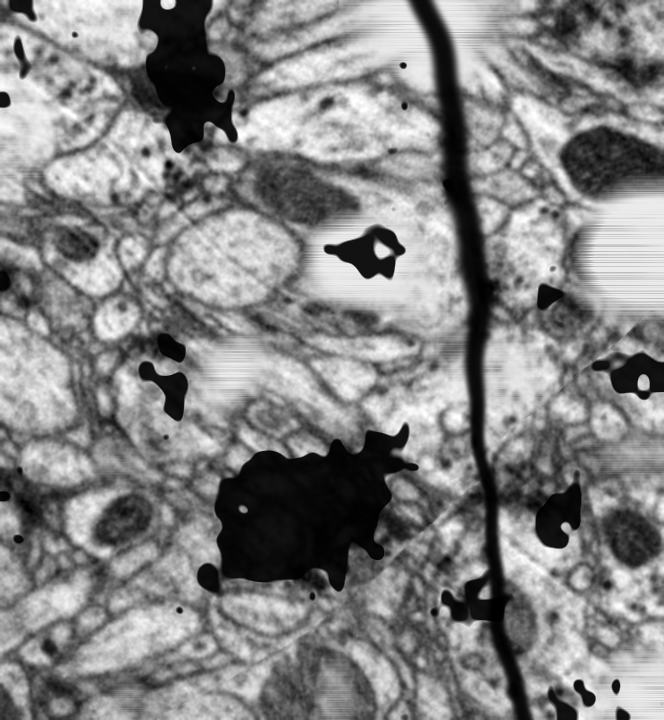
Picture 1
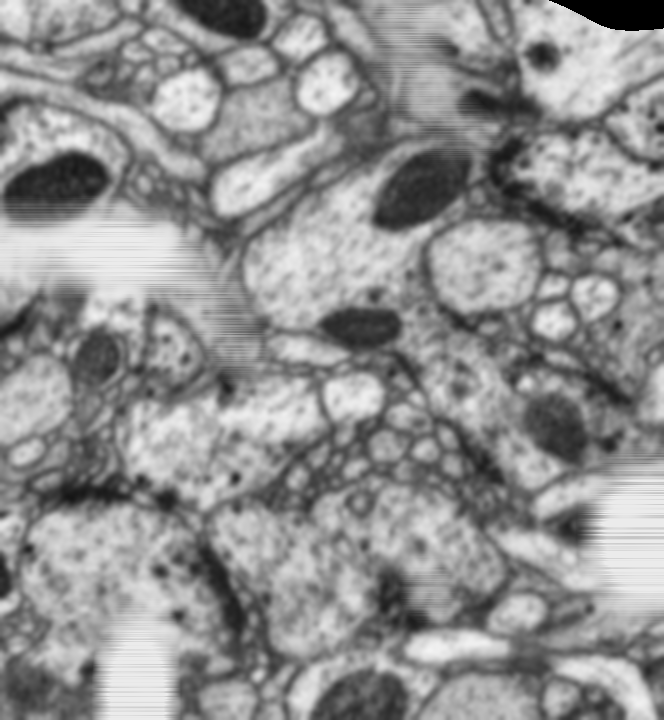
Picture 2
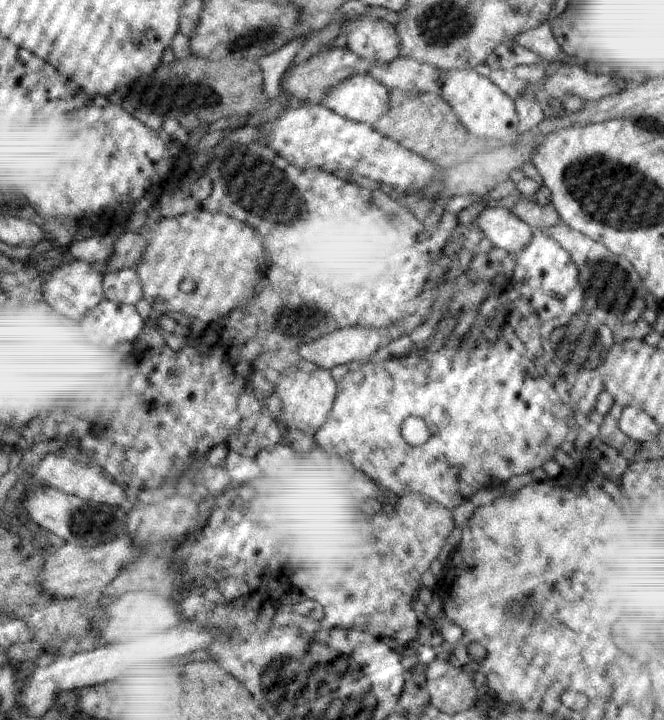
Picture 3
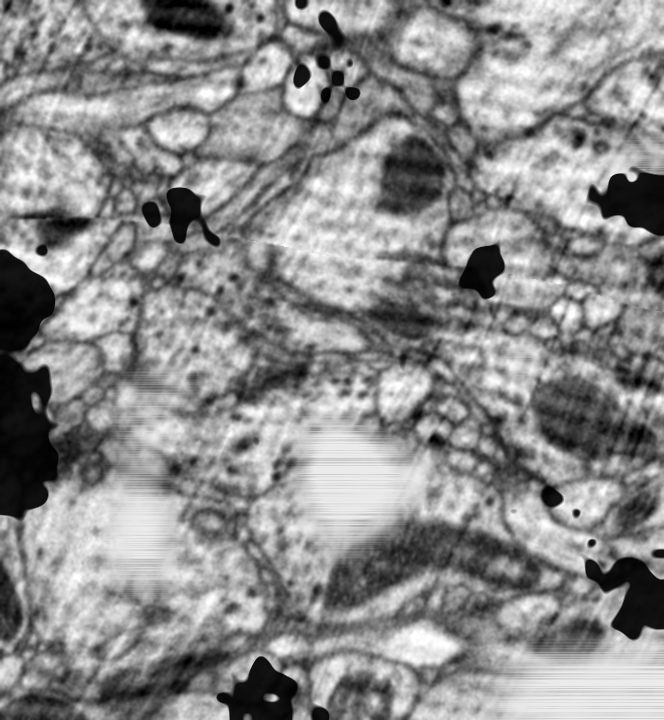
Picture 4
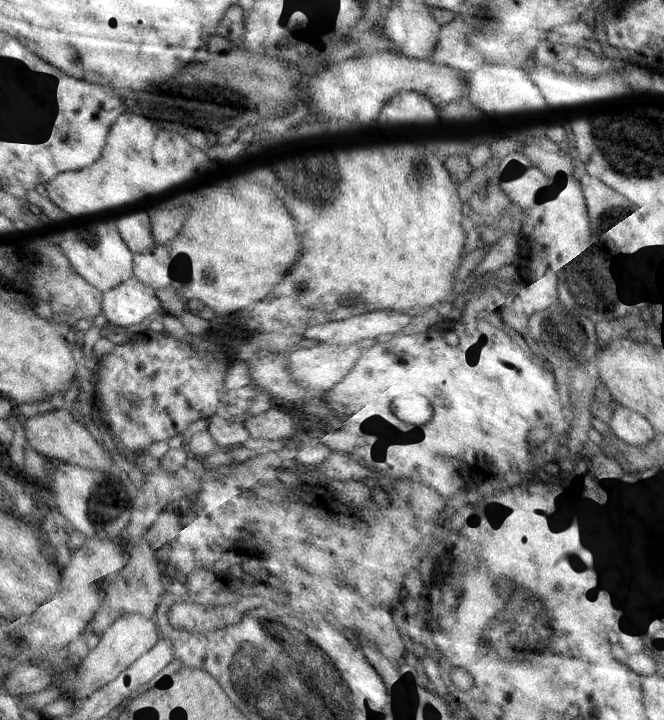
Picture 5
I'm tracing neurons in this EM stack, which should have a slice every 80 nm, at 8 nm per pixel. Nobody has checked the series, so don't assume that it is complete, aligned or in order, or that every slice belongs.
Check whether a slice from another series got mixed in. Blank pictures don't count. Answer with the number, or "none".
none

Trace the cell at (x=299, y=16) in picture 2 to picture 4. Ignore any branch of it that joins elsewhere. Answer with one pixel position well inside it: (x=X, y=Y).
(x=268, y=66)

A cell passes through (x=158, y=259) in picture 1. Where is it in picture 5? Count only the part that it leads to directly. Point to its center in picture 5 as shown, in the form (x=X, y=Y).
(x=154, y=270)

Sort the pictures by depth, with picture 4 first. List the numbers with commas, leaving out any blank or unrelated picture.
4, 2, 3, 5, 1

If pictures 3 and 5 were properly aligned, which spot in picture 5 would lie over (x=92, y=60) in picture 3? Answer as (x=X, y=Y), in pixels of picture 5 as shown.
(x=118, y=75)

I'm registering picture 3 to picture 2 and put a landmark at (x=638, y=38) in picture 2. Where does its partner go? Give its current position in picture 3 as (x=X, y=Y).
(x=44, y=12)

